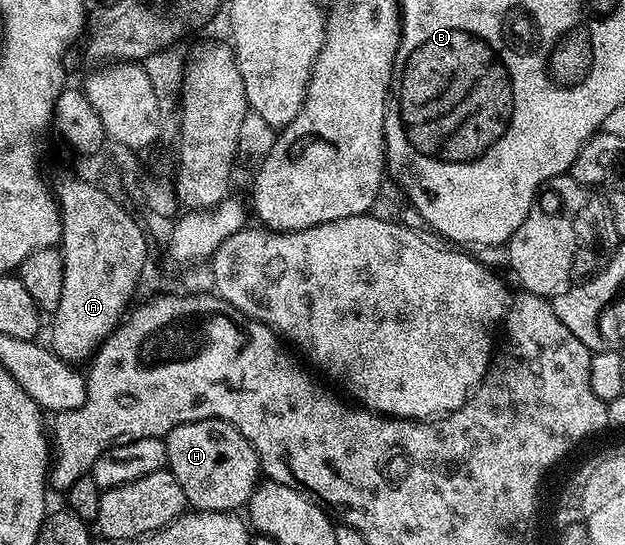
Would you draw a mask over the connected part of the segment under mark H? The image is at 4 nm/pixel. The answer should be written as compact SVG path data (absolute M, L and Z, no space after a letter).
M200 420L175 426L164 437L168 471L183 486L186 501L198 512L236 513L248 505L259 483L257 451L227 422Z

